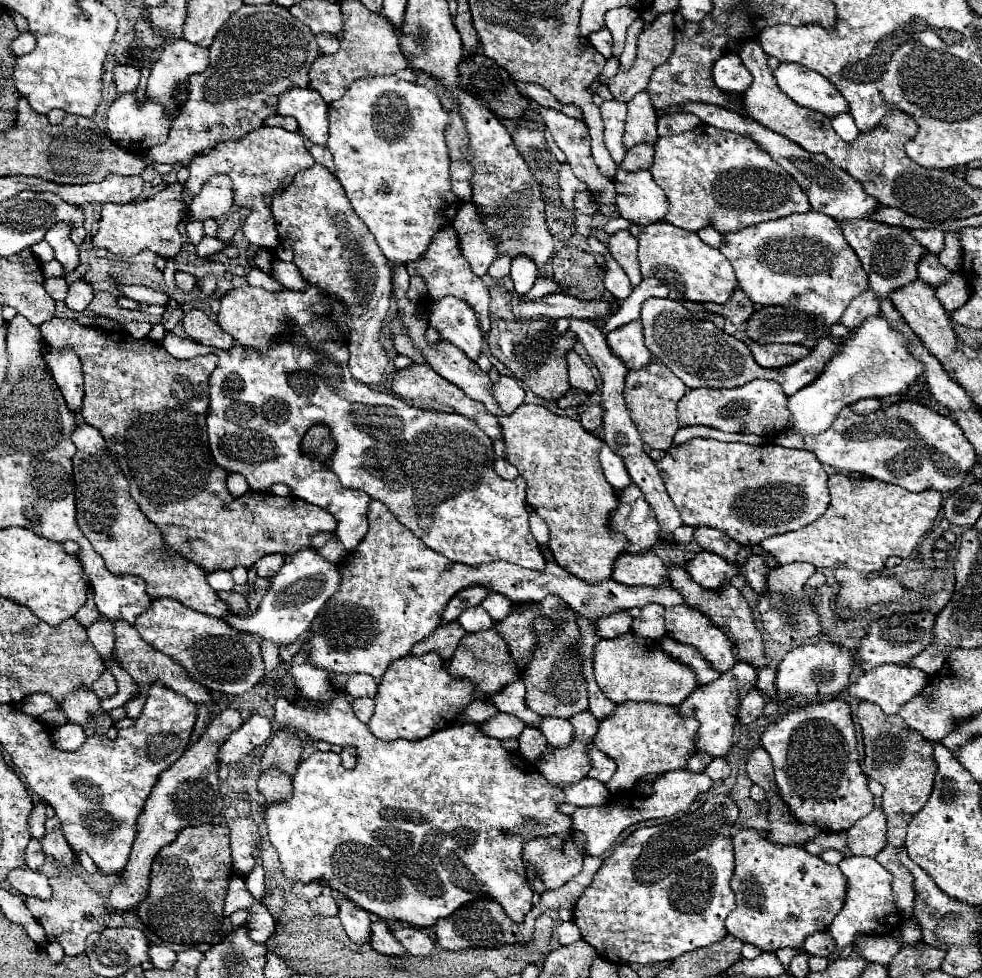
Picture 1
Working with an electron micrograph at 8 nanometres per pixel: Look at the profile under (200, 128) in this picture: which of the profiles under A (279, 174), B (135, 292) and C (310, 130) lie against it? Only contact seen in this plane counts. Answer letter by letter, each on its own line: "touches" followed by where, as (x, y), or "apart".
A: touches (222, 142)
B: apart
C: touches (287, 90)

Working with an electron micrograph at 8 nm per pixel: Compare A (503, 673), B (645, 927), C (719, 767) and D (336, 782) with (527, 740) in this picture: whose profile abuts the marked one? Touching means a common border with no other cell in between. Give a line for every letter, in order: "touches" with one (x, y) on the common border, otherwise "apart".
A: apart
B: apart
C: apart
D: touches (525, 759)

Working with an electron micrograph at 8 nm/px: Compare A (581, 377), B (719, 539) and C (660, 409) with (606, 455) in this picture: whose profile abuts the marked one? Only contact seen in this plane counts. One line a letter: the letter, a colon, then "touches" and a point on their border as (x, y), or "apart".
A: apart
B: apart
C: apart

